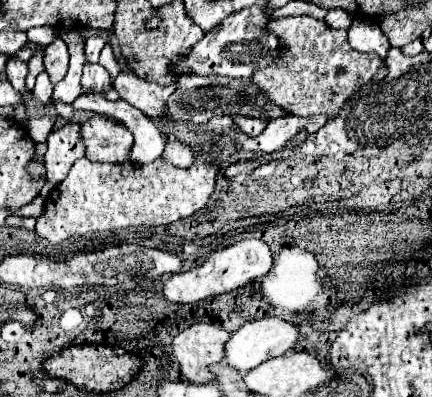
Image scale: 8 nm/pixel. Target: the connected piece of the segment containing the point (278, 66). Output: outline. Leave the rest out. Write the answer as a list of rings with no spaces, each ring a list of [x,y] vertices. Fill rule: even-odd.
[[[286,17],[274,19],[268,31],[276,33],[282,41],[282,57],[270,67],[254,73],[252,83],[276,105],[288,109],[298,117],[326,115],[336,117],[346,99],[362,85],[370,83],[374,73],[384,65],[376,53],[360,53],[348,47],[348,35],[344,29],[328,29],[324,21],[314,17]],[[340,69],[344,73],[340,73]]]

